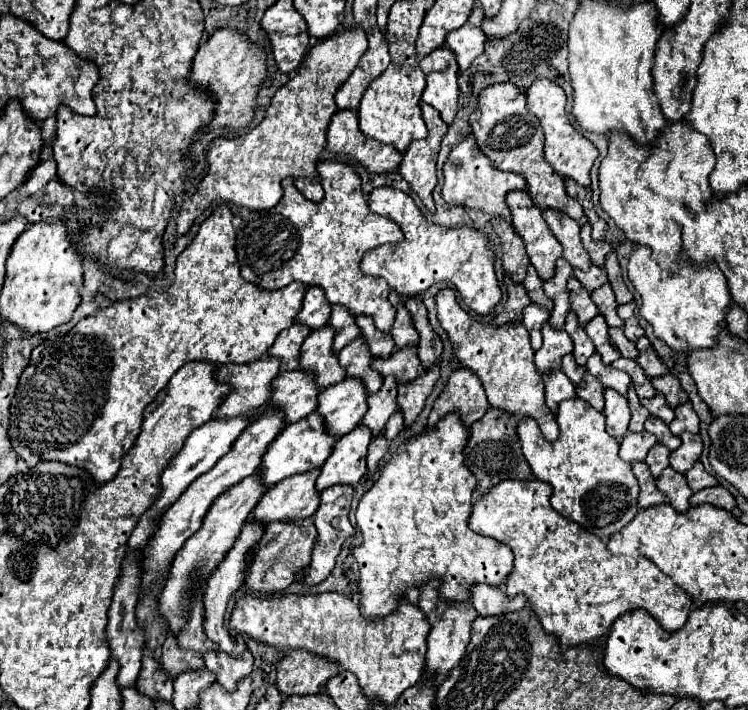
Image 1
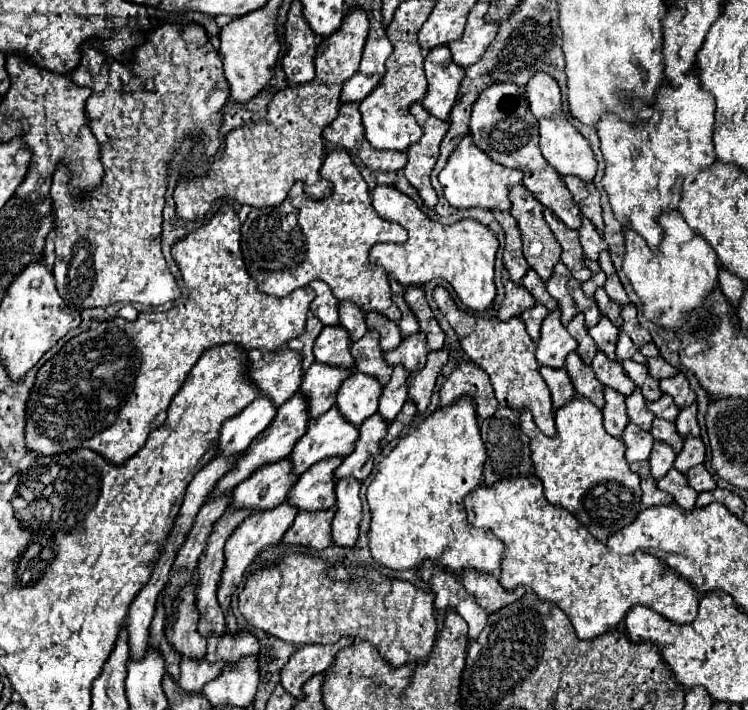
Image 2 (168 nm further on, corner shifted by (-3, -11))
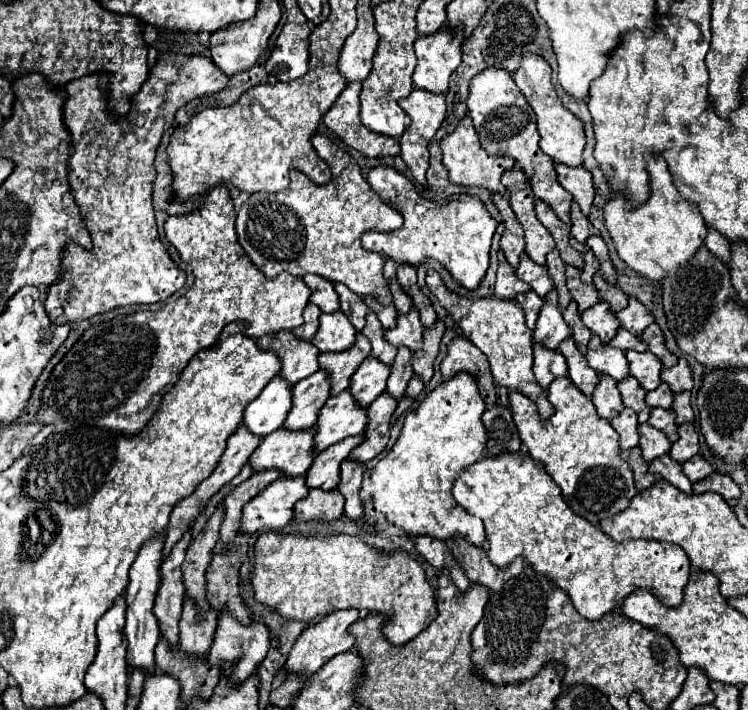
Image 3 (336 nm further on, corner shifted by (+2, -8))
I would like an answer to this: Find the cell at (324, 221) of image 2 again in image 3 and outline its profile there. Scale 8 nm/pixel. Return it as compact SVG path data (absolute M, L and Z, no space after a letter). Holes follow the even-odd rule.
M312 136L312 144L320 158L330 166L332 180L328 184L314 184L306 174L298 170L290 170L290 186L282 192L270 194L270 192L254 192L250 198L240 206L238 218L236 218L236 234L240 246L246 250L250 260L266 274L266 278L276 278L282 270L288 274L294 274L302 278L308 272L314 272L330 282L342 282L358 296L374 296L380 304L392 304L392 294L388 290L388 284L382 276L384 258L380 254L372 254L362 248L360 236L366 230L378 230L378 232L392 232L402 226L402 214L388 206L368 184L368 180L362 176L362 170L358 162L342 150L338 144L334 144L328 136Z

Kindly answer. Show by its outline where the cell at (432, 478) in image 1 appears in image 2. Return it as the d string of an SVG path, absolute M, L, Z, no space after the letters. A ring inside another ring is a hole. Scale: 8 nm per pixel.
M459 399L447 409L437 409L417 429L409 431L399 445L381 461L381 469L367 487L367 503L371 509L369 525L369 549L373 559L395 571L419 569L425 561L431 561L453 575L463 575L467 569L481 571L483 575L499 575L505 545L481 529L475 529L465 517L463 499L483 483L485 447L479 435L479 423L475 417L473 401Z

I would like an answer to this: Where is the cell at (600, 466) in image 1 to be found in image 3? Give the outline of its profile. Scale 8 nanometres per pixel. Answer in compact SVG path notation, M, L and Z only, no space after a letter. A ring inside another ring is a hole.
M566 376L548 386L548 398L556 412L548 420L540 420L538 408L530 398L520 392L510 392L508 396L512 418L530 456L544 464L546 472L562 488L568 506L588 522L598 524L600 520L626 510L638 490L630 466L620 456L616 430L608 420L602 420L596 414L592 400L574 388Z

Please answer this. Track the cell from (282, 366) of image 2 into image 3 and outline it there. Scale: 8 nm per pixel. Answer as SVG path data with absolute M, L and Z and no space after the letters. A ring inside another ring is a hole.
M276 332L274 336L264 336L258 342L266 342L268 348L264 348L264 350L274 350L278 354L278 358L282 362L280 376L286 378L290 384L296 384L298 380L308 378L310 374L314 374L318 370L318 348L310 340L302 340L298 336L292 336L292 332Z

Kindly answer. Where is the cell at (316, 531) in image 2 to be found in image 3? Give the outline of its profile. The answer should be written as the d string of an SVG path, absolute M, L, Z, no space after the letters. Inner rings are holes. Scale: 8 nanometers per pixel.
M312 488L310 494L294 506L296 522L330 522L340 518L344 512L344 496L334 488L330 492L322 492L320 488Z

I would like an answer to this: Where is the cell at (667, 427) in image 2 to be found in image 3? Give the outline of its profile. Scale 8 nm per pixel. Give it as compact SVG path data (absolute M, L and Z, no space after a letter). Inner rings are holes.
M652 408L652 414L650 414L650 420L648 420L650 426L662 430L670 442L676 442L678 440L678 426L676 426L676 416L674 416L674 410L662 410L662 408Z

